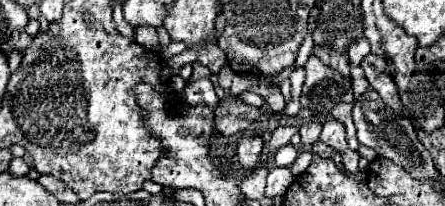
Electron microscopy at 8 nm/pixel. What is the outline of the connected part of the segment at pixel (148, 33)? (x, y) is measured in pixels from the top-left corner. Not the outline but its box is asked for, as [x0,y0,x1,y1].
[134,26,158,48]

